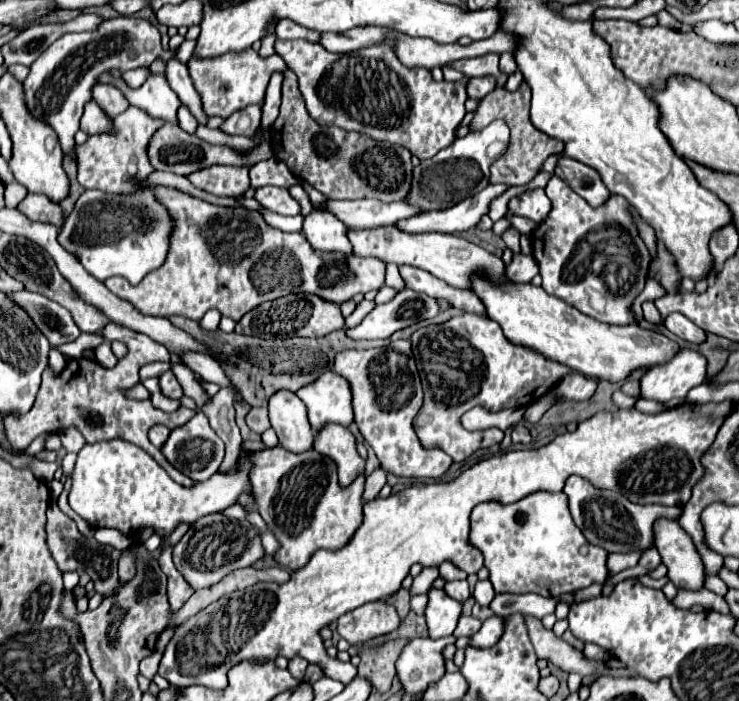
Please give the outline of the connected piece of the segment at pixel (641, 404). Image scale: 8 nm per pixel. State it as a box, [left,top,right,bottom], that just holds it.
[635,397,667,414]

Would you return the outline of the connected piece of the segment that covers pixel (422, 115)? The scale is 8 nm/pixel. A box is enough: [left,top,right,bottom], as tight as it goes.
[274,41,468,159]

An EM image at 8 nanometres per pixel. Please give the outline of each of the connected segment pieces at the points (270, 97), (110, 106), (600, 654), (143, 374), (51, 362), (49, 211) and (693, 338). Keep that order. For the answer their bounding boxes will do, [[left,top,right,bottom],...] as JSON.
[[262,73,282,129],[92,85,128,117],[584,643,610,661],[140,363,170,381],[48,349,66,373],[16,193,62,225],[664,313,706,343]]

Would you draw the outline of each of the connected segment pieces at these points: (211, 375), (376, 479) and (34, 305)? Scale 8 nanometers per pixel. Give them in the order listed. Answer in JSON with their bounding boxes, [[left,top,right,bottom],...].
[[182,353,246,403],[362,467,386,503],[6,291,80,345]]

